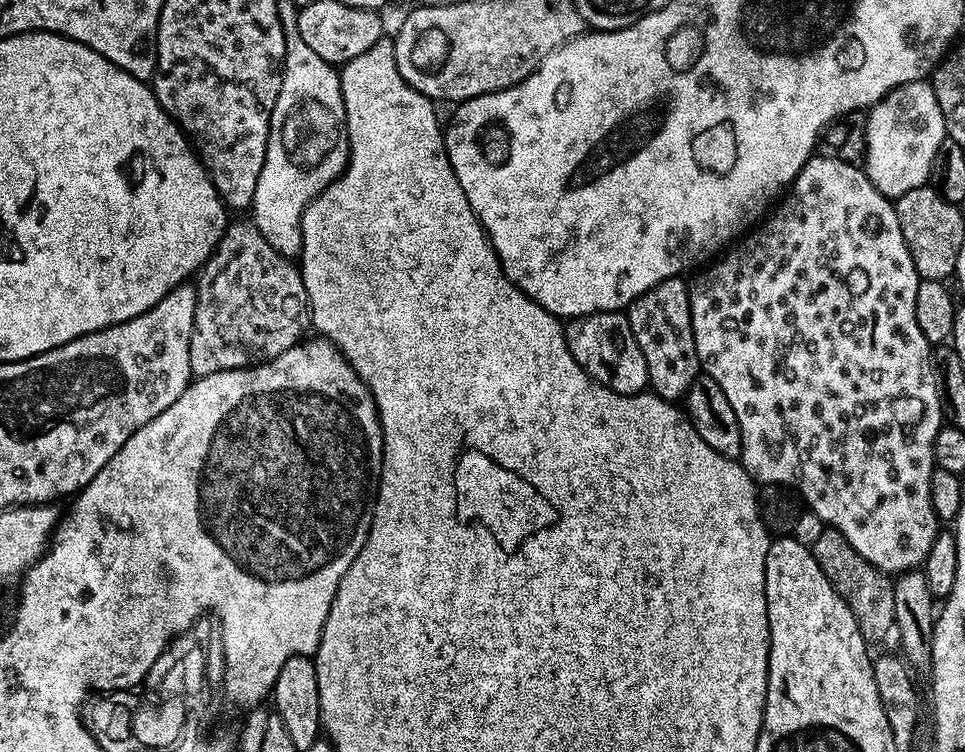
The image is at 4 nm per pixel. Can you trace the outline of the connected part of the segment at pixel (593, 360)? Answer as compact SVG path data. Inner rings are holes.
M623 311L592 312L589 316L569 319L564 324L564 337L578 366L582 366L582 370L586 370L586 374L590 374L590 378L602 386L627 396L649 387L646 358L642 358L642 350L638 342L634 342L630 322Z

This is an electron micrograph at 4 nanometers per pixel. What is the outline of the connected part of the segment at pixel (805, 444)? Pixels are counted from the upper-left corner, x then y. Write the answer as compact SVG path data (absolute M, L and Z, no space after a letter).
M813 154L802 170L798 170L786 195L775 208L739 243L700 270L705 272L697 271L697 276L688 284L694 346L698 350L703 375L714 378L714 382L722 386L722 394L726 394L730 406L734 406L734 414L738 414L738 426L742 430L742 450L738 459L753 480L761 485L785 484L788 488L797 488L799 499L808 503L805 505L810 511L818 515L824 525L838 530L842 538L866 558L866 562L880 571L899 574L919 569L930 554L930 546L934 546L938 531L934 506L930 502L930 478L936 467L934 438L942 426L940 381L936 379L936 365L932 362L933 345L928 343L926 334L922 334L918 317L914 315L921 278L914 270L910 250L902 238L896 205L877 190L860 164L851 164L836 156Z

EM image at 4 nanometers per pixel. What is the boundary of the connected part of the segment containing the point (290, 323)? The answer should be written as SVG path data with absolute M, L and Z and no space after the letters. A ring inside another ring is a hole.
M251 219L229 223L194 287L196 309L190 338L193 377L264 364L301 343L304 331L309 331L308 291L299 267L274 250Z

